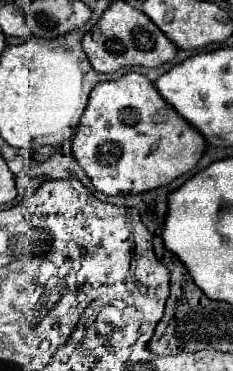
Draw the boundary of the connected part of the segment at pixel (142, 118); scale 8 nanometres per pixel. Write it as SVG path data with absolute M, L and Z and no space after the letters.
M127 73L115 81L105 81L105 83L97 83L97 87L91 91L91 97L89 97L89 103L87 103L87 109L79 121L79 127L77 127L77 133L73 137L73 155L75 159L79 161L79 165L83 167L83 171L91 177L93 181L93 187L105 195L119 195L119 193L145 193L145 191L151 191L151 189L157 189L157 187L163 187L167 183L171 183L173 179L189 173L197 163L199 159L203 157L205 149L207 149L207 143L205 143L205 137L189 123L185 123L185 119L181 119L181 115L177 115L177 111L173 111L173 107L169 107L169 103L165 103L161 99L161 95L157 95L157 89L155 85L141 73Z

